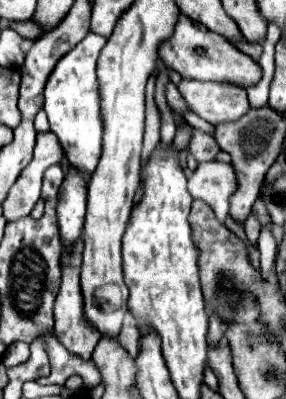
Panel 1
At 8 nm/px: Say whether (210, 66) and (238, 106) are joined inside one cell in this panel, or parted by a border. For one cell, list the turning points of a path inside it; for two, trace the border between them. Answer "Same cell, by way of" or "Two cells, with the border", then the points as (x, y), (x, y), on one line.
Two cells, with the border (182, 78), (191, 78), (192, 80), (199, 81), (212, 81), (217, 83), (234, 84), (234, 86), (241, 86), (242, 88), (246, 89)

